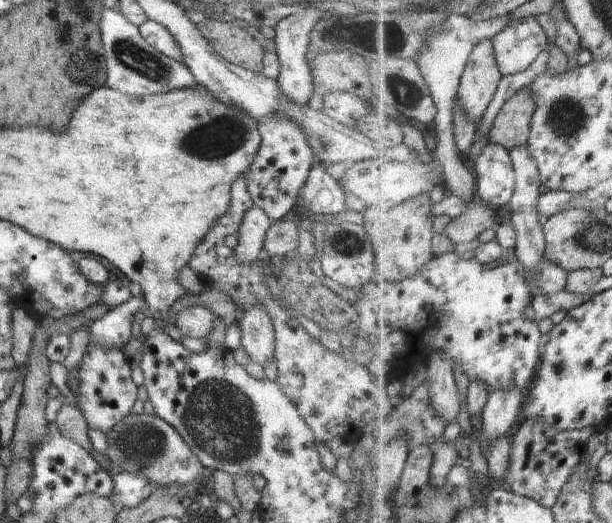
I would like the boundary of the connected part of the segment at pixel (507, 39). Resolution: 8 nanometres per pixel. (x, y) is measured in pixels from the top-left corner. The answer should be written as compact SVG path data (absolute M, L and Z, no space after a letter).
M536 16L514 20L494 38L496 57L503 75L516 75L548 49L550 37Z

